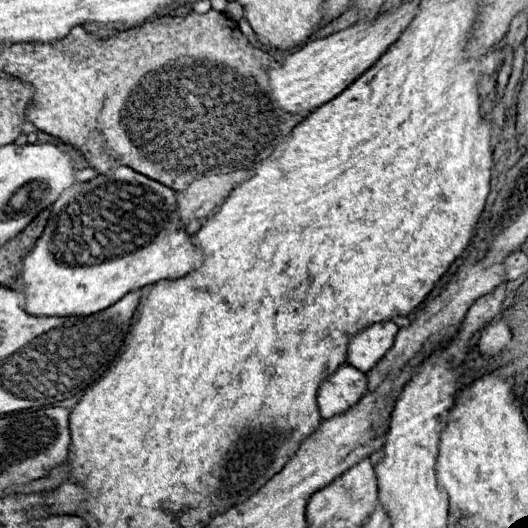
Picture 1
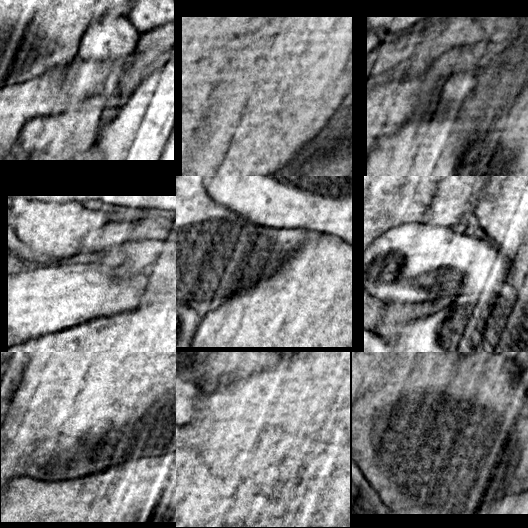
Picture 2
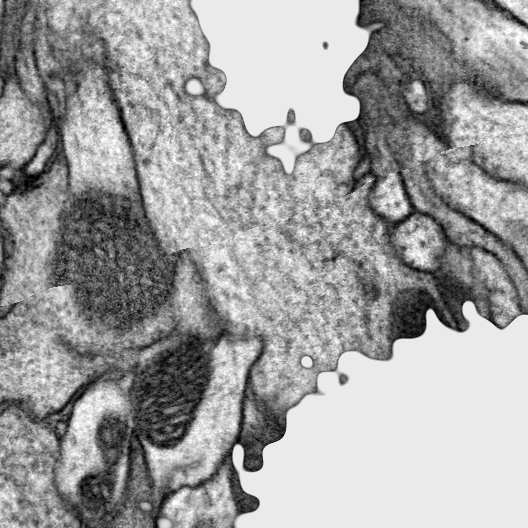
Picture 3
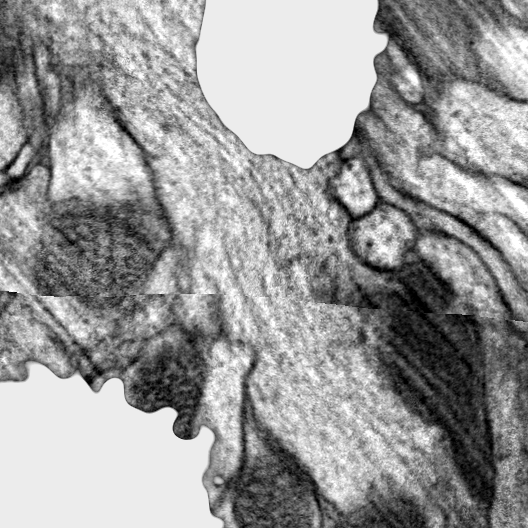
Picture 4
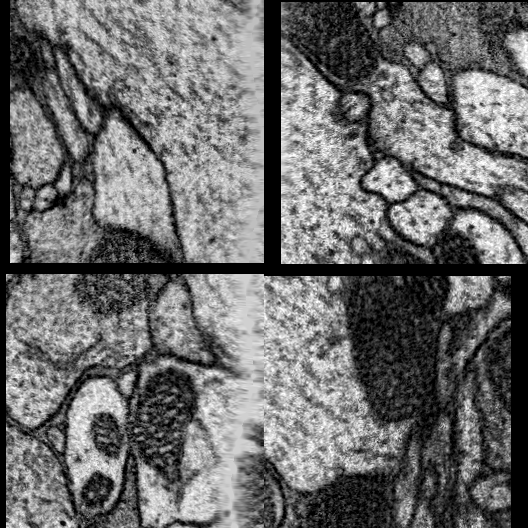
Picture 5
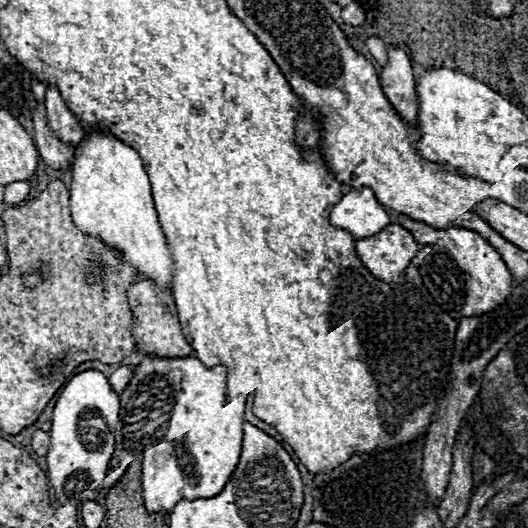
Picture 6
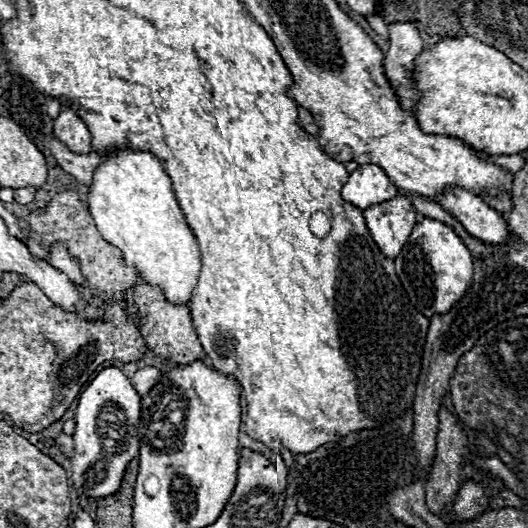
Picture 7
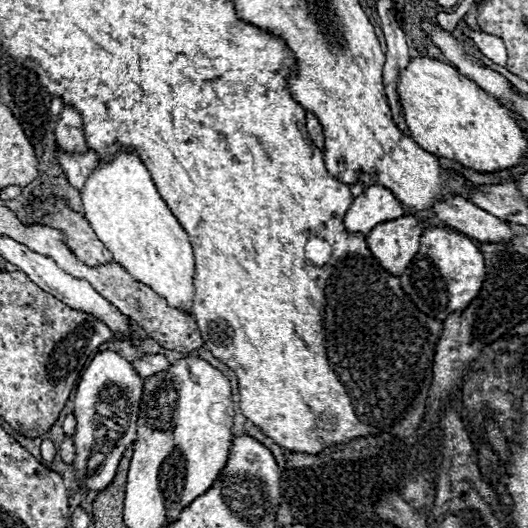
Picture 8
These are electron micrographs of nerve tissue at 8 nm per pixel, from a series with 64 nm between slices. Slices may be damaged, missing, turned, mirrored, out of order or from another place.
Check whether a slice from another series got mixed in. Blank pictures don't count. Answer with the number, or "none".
none

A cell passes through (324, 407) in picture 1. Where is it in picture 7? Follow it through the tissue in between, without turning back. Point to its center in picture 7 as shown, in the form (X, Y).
(389, 226)

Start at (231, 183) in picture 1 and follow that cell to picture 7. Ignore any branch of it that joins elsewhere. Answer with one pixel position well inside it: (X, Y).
(169, 331)

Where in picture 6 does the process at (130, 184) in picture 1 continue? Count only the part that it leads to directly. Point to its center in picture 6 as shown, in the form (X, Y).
(186, 457)

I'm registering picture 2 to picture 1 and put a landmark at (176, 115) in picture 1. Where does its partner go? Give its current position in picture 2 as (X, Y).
(424, 440)

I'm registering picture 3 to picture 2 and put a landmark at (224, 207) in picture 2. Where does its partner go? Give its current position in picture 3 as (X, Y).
(218, 465)

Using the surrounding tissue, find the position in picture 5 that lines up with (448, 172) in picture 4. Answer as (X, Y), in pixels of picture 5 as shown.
(482, 159)

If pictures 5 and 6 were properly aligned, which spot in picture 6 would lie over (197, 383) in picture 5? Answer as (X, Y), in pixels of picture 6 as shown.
(180, 372)

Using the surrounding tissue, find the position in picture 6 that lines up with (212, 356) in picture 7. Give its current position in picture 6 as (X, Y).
(199, 356)

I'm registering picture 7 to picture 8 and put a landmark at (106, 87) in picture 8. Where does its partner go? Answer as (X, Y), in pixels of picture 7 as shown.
(109, 99)

